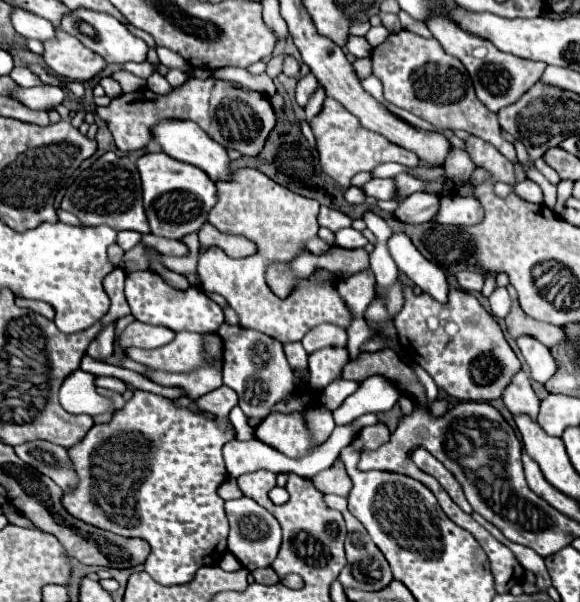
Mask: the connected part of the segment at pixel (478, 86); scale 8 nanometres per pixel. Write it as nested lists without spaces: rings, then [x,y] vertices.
[[[432,17],[432,19],[428,19],[426,27],[434,35],[434,39],[438,39],[438,43],[444,47],[444,51],[448,55],[454,55],[456,59],[460,59],[464,63],[464,67],[474,83],[478,99],[492,113],[498,113],[500,109],[516,103],[516,99],[520,99],[542,77],[542,73],[546,69],[544,63],[520,59],[516,55],[498,51],[490,41],[484,41],[480,37],[472,37],[470,33],[456,27],[456,23],[450,21],[448,17]]]

